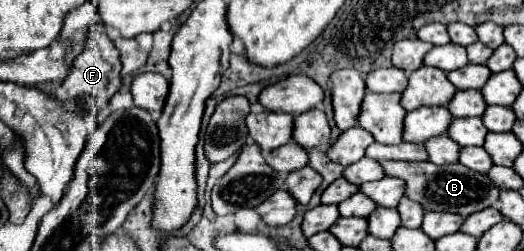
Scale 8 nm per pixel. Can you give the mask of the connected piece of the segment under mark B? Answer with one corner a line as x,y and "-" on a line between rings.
382,160
380,166
384,168
386,176
394,176
406,182
404,194
418,202
424,212
454,212
466,218
476,210
484,210
488,206
496,206
496,198
500,190
488,182
486,174
468,170
460,164
444,164
436,166
432,162
396,162
396,160

